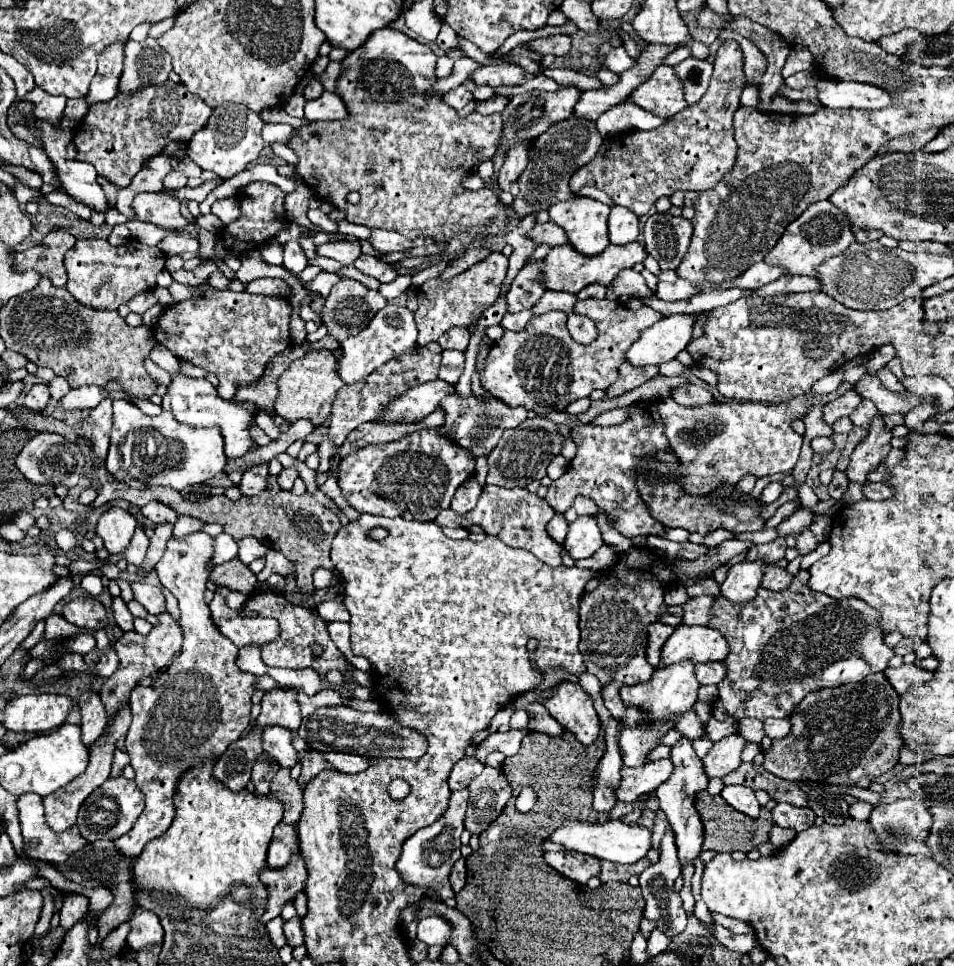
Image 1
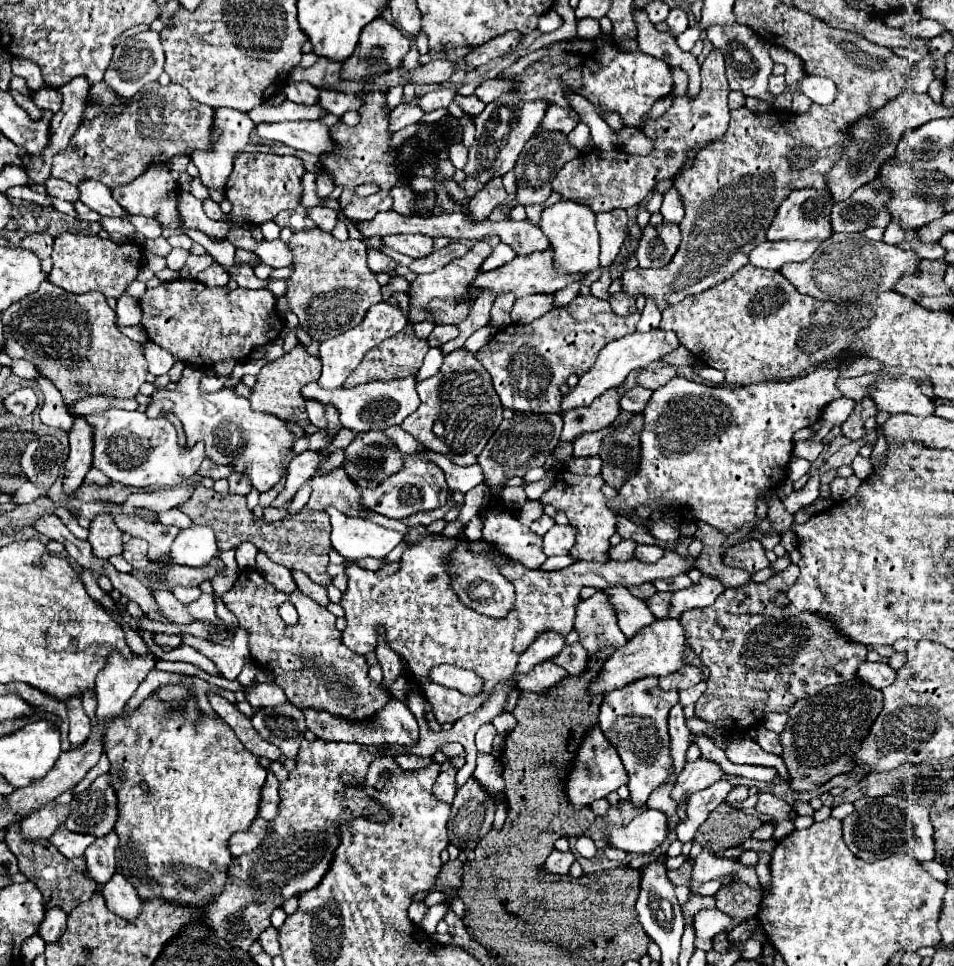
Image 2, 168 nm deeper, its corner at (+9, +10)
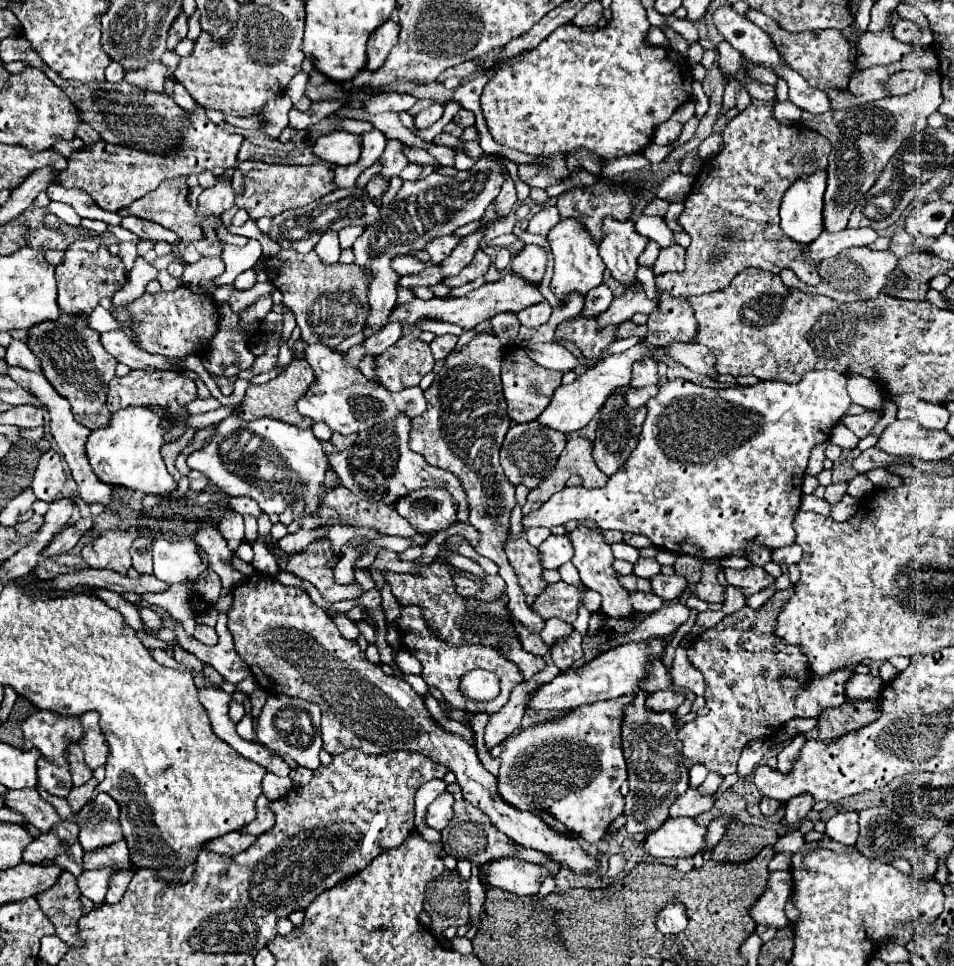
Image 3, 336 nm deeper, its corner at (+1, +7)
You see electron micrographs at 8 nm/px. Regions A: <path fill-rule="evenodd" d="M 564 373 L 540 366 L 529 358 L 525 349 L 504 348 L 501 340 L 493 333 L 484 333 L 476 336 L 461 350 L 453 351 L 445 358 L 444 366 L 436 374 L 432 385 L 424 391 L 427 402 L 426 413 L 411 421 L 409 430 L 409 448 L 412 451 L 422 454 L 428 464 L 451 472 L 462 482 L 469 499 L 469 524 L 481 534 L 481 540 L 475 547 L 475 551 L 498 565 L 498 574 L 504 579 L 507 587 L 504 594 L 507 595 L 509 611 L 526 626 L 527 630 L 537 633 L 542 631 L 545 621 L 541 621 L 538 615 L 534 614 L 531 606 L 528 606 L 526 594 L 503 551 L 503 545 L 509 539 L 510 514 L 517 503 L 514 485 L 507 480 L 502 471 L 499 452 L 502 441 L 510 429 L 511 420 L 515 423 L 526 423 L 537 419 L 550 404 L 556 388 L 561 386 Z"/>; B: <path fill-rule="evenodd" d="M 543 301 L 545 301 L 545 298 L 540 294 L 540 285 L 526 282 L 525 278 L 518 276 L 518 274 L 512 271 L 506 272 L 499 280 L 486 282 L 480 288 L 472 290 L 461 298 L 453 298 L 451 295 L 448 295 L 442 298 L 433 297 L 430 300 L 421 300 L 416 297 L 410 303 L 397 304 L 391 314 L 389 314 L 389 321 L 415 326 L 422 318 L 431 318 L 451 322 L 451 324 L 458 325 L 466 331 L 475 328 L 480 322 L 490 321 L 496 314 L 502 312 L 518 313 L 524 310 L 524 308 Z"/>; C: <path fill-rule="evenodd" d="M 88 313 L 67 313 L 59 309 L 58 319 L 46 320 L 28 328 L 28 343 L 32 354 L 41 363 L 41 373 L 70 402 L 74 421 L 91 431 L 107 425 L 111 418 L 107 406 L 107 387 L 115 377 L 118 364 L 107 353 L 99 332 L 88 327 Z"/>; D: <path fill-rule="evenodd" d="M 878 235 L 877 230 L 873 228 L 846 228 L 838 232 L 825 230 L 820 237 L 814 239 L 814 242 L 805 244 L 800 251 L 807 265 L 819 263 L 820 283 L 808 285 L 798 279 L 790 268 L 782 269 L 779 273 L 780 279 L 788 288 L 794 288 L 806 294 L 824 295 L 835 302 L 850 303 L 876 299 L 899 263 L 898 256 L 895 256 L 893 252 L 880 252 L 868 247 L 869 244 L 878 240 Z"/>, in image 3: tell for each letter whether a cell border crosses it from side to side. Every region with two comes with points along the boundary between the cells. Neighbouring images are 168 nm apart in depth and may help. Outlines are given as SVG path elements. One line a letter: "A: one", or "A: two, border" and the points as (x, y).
A: two, border (504, 348), (503, 361), (500, 364), (500, 380), (506, 410), (511, 419)
B: one
C: one
D: two, border (867, 246), (846, 247), (831, 257), (825, 257), (819, 263)

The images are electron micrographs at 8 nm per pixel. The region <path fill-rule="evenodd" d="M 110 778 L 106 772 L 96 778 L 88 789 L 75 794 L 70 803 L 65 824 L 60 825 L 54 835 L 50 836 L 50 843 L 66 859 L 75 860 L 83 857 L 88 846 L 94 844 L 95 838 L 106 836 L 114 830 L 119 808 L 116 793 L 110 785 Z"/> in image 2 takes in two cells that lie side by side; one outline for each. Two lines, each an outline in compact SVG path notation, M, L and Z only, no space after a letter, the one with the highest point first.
M106 772L96 778L88 789L73 796L65 821L67 831L98 838L114 830L119 808L110 778Z
M63 824L58 827L54 835L50 836L49 840L66 859L75 860L83 857L88 846L94 844L95 838L89 834L67 831Z

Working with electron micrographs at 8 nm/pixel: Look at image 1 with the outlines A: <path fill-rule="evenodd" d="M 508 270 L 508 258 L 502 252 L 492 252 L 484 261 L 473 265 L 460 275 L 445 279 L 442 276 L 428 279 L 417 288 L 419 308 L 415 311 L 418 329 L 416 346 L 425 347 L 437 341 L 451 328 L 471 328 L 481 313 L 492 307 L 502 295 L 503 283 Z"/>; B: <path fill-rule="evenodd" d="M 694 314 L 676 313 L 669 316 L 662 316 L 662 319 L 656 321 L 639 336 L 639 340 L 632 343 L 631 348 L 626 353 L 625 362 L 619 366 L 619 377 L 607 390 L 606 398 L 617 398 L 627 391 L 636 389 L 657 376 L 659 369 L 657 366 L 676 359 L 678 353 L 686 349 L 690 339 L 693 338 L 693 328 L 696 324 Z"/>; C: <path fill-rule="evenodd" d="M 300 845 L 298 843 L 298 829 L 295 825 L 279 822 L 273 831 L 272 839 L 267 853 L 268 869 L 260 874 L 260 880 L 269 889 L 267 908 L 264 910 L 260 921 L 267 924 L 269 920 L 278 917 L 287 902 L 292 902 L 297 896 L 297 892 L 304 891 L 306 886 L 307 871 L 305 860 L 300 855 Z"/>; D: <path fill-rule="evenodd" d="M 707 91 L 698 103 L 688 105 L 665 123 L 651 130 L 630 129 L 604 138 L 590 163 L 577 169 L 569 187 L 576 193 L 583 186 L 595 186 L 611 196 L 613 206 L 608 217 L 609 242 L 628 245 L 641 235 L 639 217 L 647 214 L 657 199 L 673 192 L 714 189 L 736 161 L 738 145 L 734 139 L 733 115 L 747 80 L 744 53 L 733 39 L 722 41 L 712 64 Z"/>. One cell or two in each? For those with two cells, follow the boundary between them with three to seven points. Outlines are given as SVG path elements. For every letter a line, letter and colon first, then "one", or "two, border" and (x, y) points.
A: one
B: two, border (626, 361), (637, 367), (644, 364), (654, 364), (656, 366)
C: two, border (299, 853), (294, 855), (282, 868), (268, 868)
D: two, border (613, 205), (617, 204), (628, 208), (638, 217)

